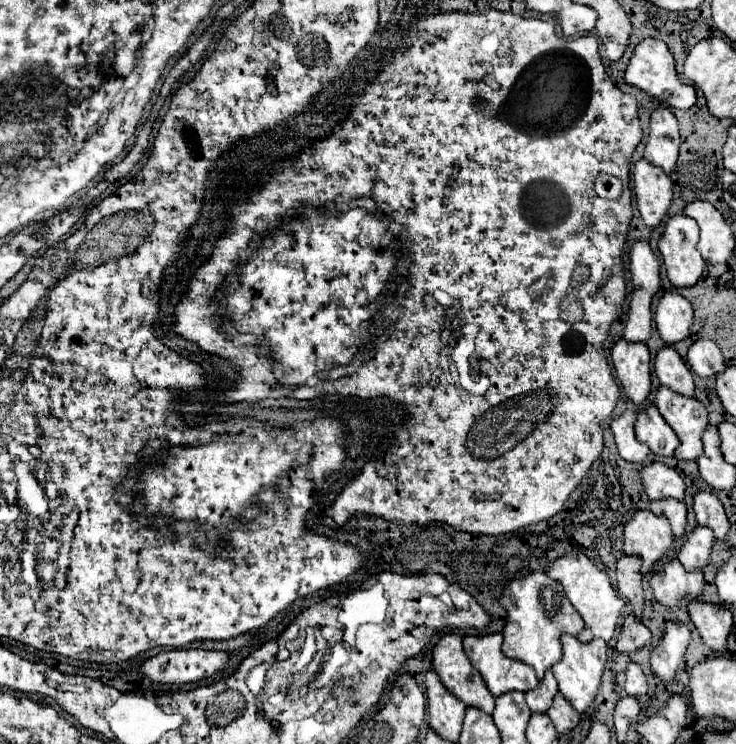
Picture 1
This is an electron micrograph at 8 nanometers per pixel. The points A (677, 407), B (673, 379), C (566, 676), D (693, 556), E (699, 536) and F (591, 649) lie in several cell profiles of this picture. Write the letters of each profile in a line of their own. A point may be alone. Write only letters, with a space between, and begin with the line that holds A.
A
B
C F
D E

